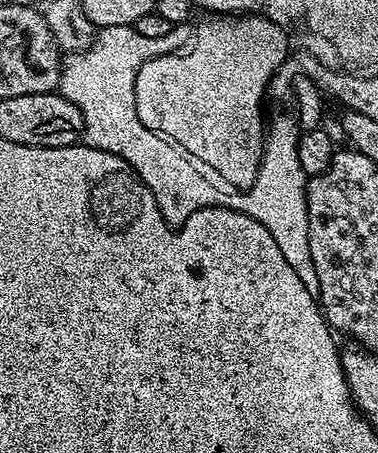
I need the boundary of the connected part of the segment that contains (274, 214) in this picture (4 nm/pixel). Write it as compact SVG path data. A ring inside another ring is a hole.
M99 31L96 35L101 38L101 47L92 43L86 51L70 54L64 60L61 69L60 94L76 105L79 113L83 113L85 133L84 146L94 147L100 151L111 153L127 165L131 165L133 172L149 187L155 197L161 216L170 227L182 227L201 207L226 207L238 211L239 208L251 209L255 217L261 217L269 223L269 232L275 241L279 241L279 249L283 249L283 257L287 257L287 265L299 273L299 281L303 281L307 293L314 297L319 293L319 277L315 273L315 265L311 261L311 241L307 237L307 205L261 205L261 197L253 197L242 190L240 193L220 195L213 191L212 174L206 173L196 162L177 163L173 156L175 147L164 136L153 132L143 125L136 113L135 79L105 79L105 35Z

